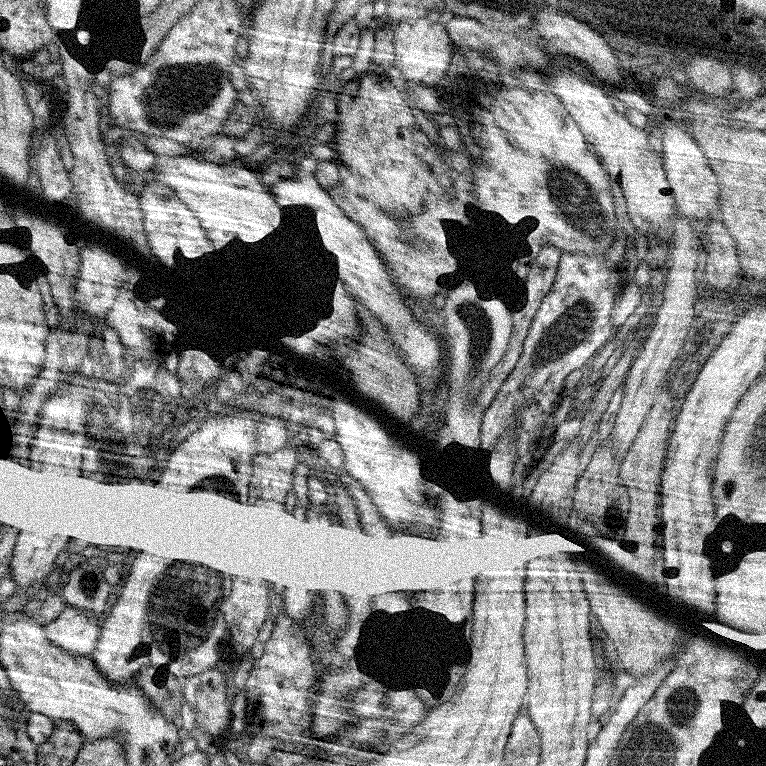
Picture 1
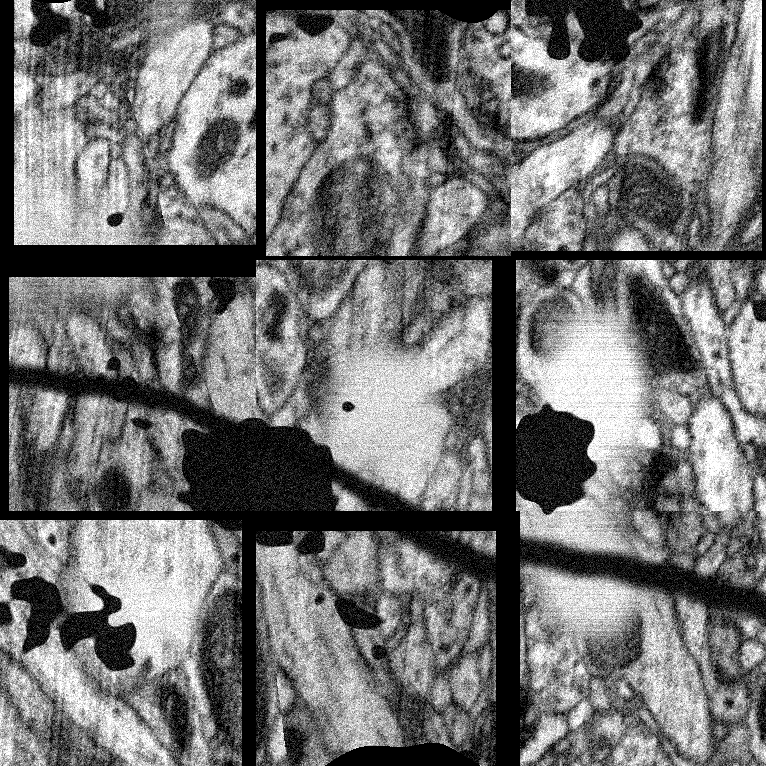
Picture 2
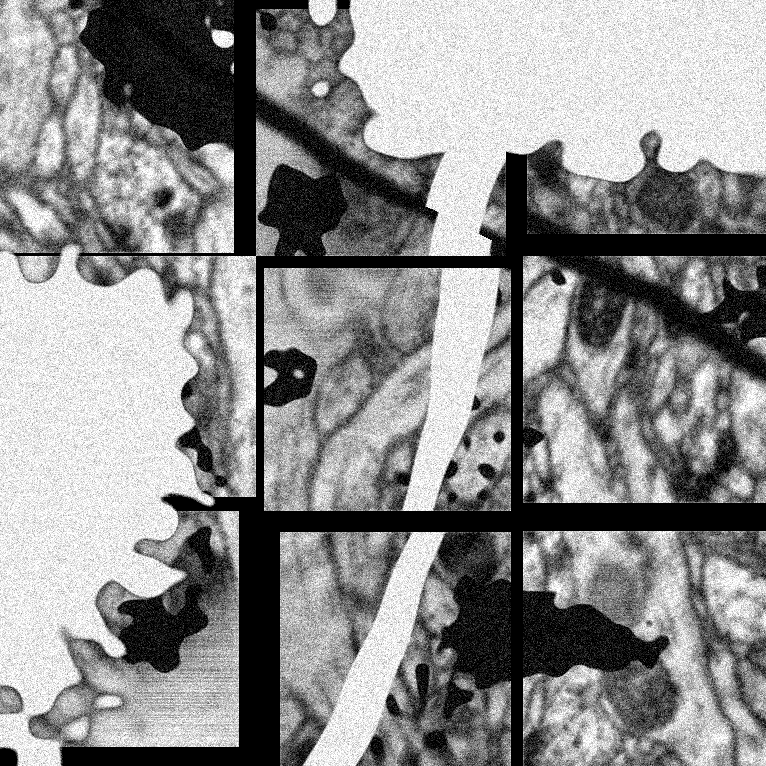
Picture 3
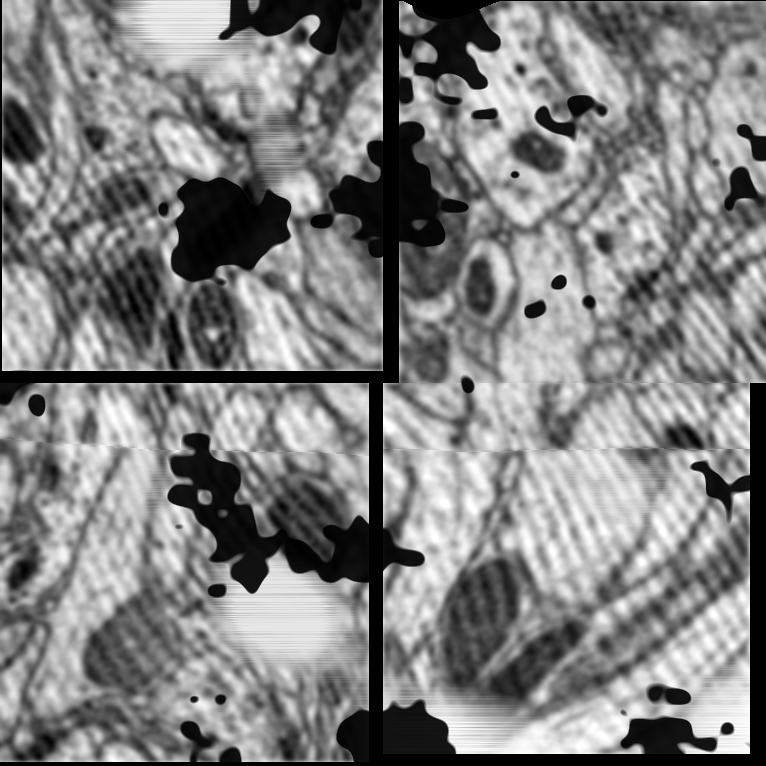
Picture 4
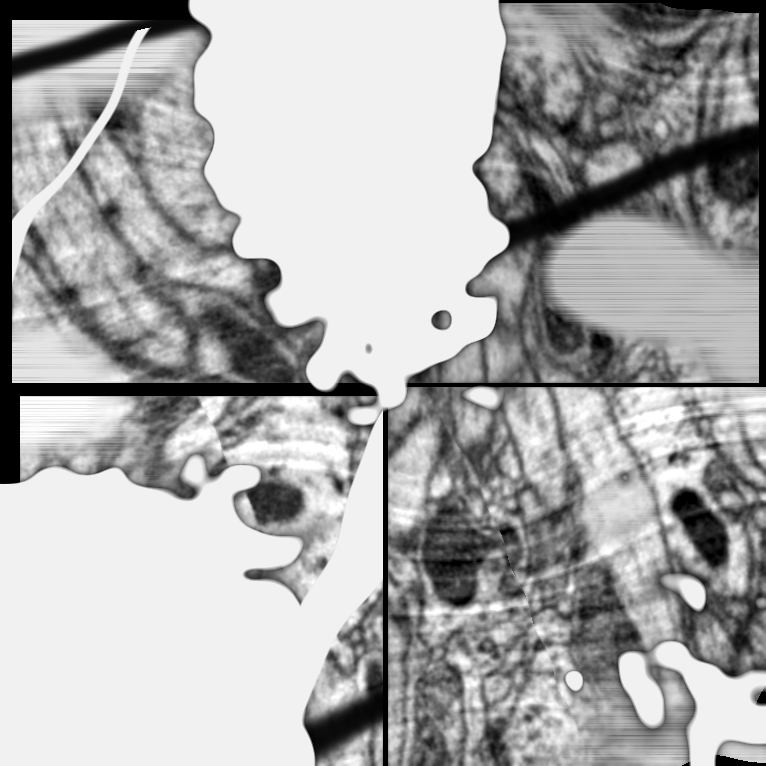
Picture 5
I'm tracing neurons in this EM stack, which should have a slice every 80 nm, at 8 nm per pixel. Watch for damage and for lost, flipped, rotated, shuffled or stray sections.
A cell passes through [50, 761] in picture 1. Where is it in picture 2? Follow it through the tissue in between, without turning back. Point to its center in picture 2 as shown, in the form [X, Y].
[726, 639]

